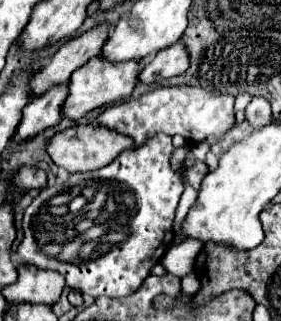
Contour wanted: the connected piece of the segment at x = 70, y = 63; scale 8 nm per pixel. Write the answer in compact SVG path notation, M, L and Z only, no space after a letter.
M99 25L89 29L87 33L67 41L61 45L61 49L49 59L47 65L43 65L29 81L29 89L33 97L39 97L47 93L47 89L59 85L59 83L69 83L69 77L75 69L83 67L91 57L99 55L105 39L107 39L109 25Z

